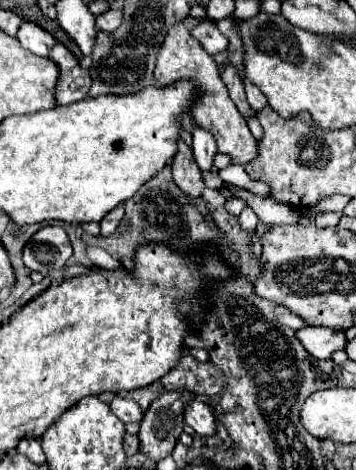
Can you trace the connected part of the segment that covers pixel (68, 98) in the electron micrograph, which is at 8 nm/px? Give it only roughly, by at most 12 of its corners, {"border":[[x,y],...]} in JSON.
{"border":[[62,43],[48,57],[60,67],[56,103],[86,99],[92,79]]}

